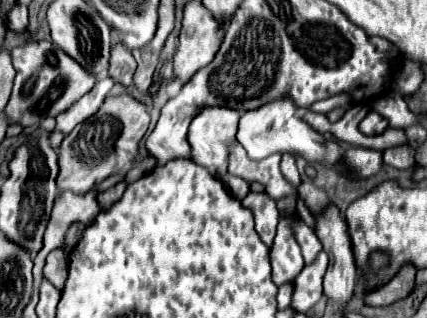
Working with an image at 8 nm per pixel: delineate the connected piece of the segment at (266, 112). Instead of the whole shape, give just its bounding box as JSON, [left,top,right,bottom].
[237,96,355,180]

